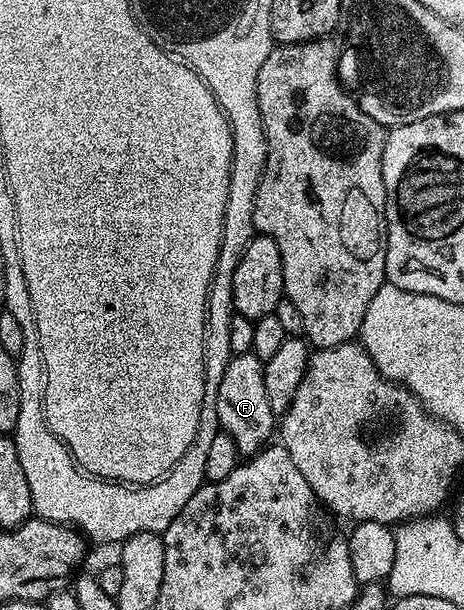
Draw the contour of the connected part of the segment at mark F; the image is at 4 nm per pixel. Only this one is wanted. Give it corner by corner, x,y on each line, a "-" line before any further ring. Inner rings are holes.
253,352
231,355
228,366
224,369
224,378
220,378
220,390
216,394
216,414
221,431
230,435
232,442
236,442
239,453
249,458
266,447
270,436
276,432
276,417
272,406
268,406
268,393
264,390
264,361

